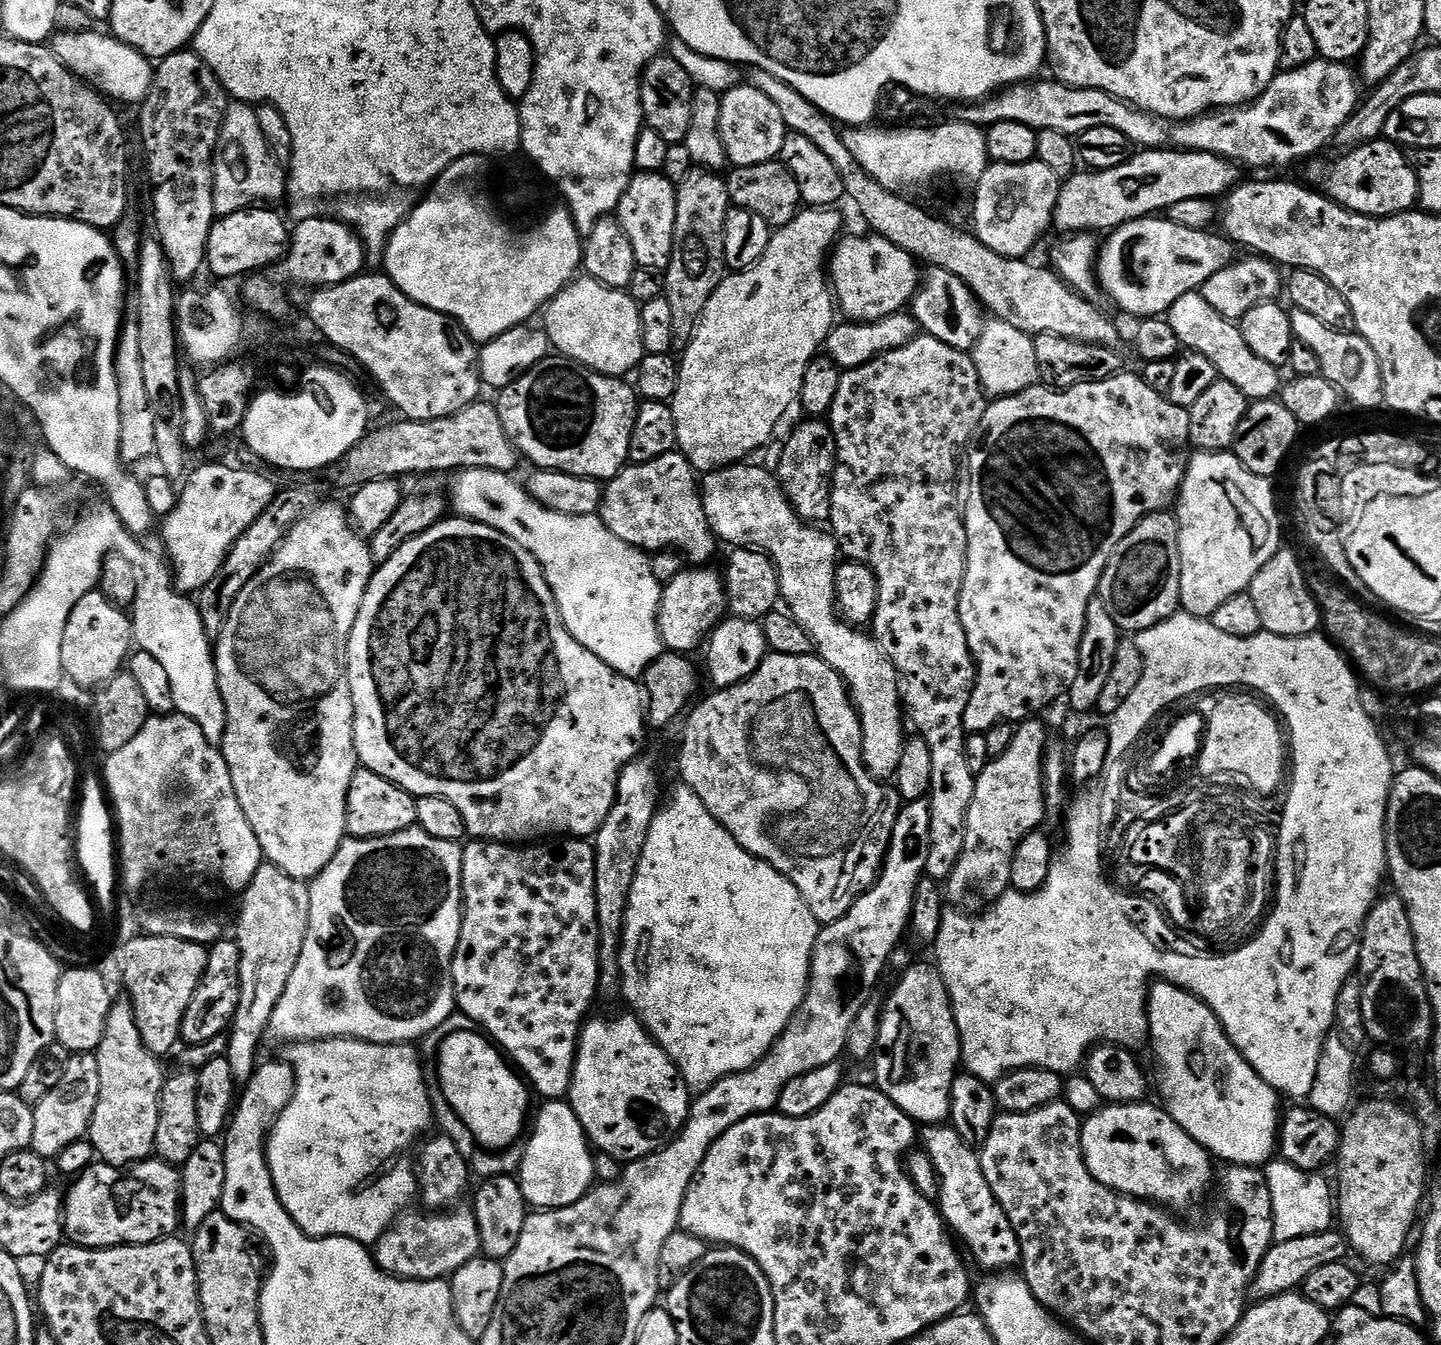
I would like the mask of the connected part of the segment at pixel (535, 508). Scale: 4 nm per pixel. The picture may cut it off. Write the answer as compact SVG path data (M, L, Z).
M465 468L456 478L452 484L452 496L450 494L451 507L456 507L455 515L466 520L477 520L514 538L522 550L529 552L540 563L569 634L618 674L643 677L644 671L666 650L656 621L660 613L662 586L650 570L649 553L614 538L614 534L610 534L610 530L606 530L600 521L599 515L567 516L542 506L532 499L527 487L521 481L519 484L512 480L516 478L509 473Z

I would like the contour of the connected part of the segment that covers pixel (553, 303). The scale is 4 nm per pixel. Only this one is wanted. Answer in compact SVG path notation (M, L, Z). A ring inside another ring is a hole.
M576 278L552 300L548 301L546 311L543 313L543 316L545 316L544 321L542 321L542 327L548 334L549 345L559 355L569 360L575 360L576 363L584 368L592 368L603 376L624 378L627 377L627 372L628 375L635 373L640 364L640 359L646 354L644 343L642 342L640 310L641 305L637 304L628 295L627 291L619 288L607 288L596 280Z

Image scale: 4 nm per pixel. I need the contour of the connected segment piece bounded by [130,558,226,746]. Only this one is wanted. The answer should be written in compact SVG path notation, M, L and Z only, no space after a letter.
M149 559L139 569L138 598L132 603L130 609L134 644L139 651L154 654L154 658L162 662L166 674L170 677L170 690L174 690L176 712L190 718L190 722L198 722L198 727L202 729L202 734L206 734L208 741L220 746L223 745L226 730L226 706L222 702L220 683L216 673L214 644L208 631L202 626L199 607L193 601L191 604L188 601L191 599L185 593L176 591L169 565L163 559L161 560Z

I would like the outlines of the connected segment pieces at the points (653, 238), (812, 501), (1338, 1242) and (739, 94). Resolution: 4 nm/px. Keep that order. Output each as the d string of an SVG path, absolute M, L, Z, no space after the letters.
M637 171L633 175L614 215L622 230L626 230L626 238L630 238L637 268L649 268L661 274L668 271L674 250L674 222L677 210L676 185L670 183L663 172Z
M820 418L805 419L805 424L800 424L788 436L784 449L780 452L780 461L774 467L774 475L780 482L784 496L795 512L805 522L827 521L832 514L832 477L836 474L836 439L832 433L831 423Z
M1340 1230L1306 1234L1302 1238L1290 1238L1290 1242L1273 1243L1262 1258L1252 1281L1248 1283L1247 1299L1259 1302L1299 1289L1314 1270L1341 1263L1349 1252L1348 1240Z
M744 82L721 95L722 118L720 133L726 146L729 165L741 168L754 166L767 160L775 160L782 150L782 142L789 134L786 122L782 122L782 113L762 90L753 88Z

